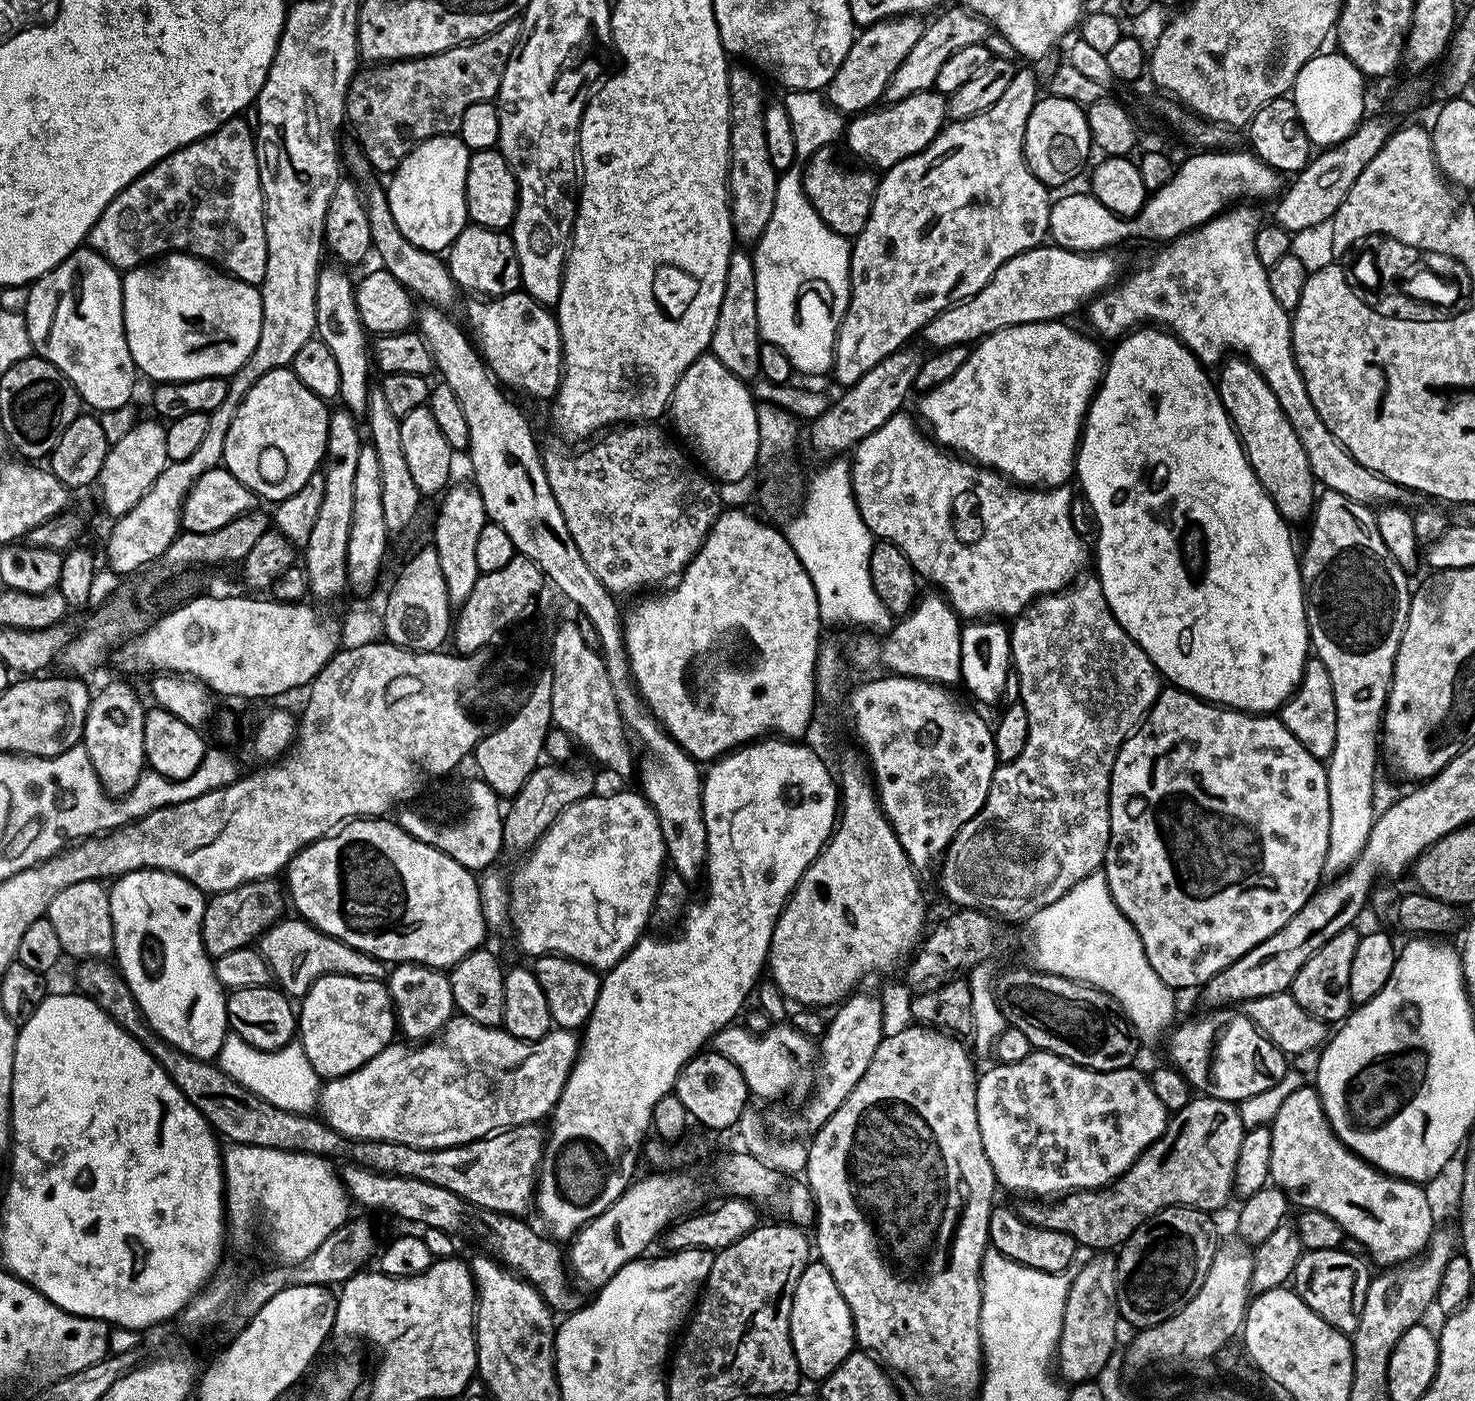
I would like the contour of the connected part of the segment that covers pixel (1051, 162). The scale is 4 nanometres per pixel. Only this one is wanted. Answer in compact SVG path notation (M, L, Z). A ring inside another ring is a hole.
M1049 95L1037 99L1026 122L1024 157L1028 169L1042 183L1049 186L1070 183L1083 170L1084 163L1088 160L1088 151L1093 151L1093 148L1092 135L1088 129L1088 114L1081 105L1066 98Z

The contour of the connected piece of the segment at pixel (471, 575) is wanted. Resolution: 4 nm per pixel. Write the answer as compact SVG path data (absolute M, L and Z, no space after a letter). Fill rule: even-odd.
M464 484L449 487L443 493L444 501L440 504L440 513L436 516L436 541L434 547L438 554L438 562L442 562L442 575L446 578L446 594L453 606L459 606L470 598L470 590L474 590L474 582L480 577L478 558L474 555L478 550L478 538L482 534L482 526L486 523L484 503L480 491L475 486L468 488Z

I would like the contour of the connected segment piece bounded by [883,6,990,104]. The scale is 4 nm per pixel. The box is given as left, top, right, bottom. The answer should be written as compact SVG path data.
M963 6L943 12L941 11L935 17L937 20L933 24L929 23L925 27L922 38L918 38L918 42L914 42L914 50L910 50L910 54L906 54L906 58L898 66L898 70L894 70L883 95L883 99L887 103L893 104L899 100L905 100L907 96L915 92L929 91L935 85L938 69L942 67L942 62L946 62L946 58L950 58L950 54L954 54L954 50L962 50L962 46L979 44L985 39L984 35L990 32L989 25L980 16L975 16L973 12L969 12Z

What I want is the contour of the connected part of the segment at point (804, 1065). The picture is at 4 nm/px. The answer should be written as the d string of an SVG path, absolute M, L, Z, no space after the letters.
M787 1023L777 1024L761 1036L755 1036L743 1026L729 1026L712 1037L710 1048L722 1054L722 1058L730 1058L730 1062L742 1070L742 1078L746 1078L746 1086L753 1097L776 1100L787 1092L803 1097L813 1087L814 1065L818 1060L817 1045L813 1037L804 1036Z

